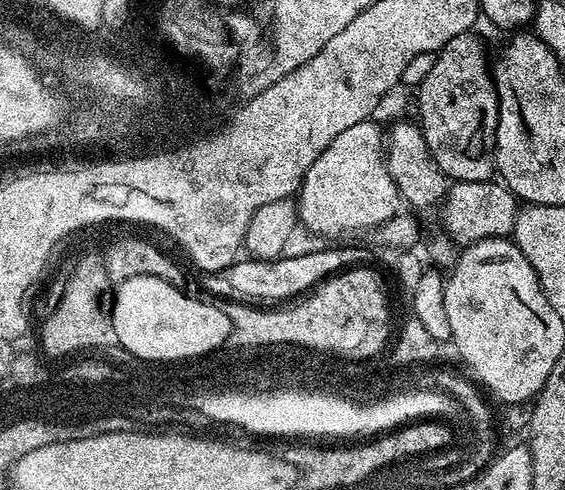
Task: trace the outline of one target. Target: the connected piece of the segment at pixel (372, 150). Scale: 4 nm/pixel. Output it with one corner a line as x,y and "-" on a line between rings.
368,119
356,122
356,126
348,126
348,130
344,130
344,134
336,134
328,150
324,150
324,154
312,162
296,196
298,219
303,229
306,227
318,236
338,236
341,232
362,232
365,228
377,230
381,224
388,222
388,218
399,215
400,197
396,182
392,182
392,174
386,165
384,132
374,123
373,119

